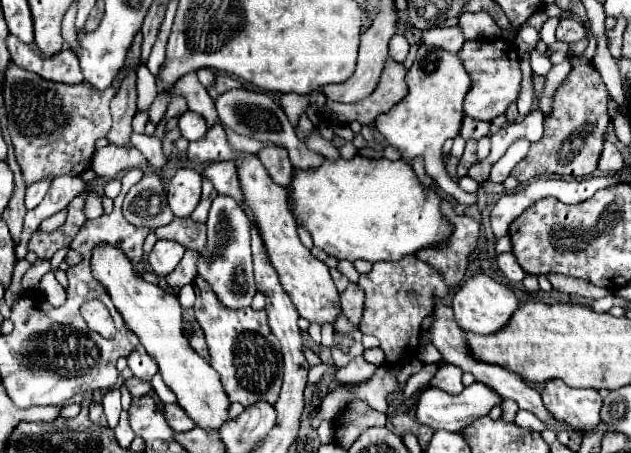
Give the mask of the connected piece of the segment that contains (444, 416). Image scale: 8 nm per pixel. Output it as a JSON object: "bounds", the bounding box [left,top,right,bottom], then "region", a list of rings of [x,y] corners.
{"bounds":[416,383,502,433],"region":[[[472,383],[470,387],[466,387],[460,395],[448,395],[444,393],[442,389],[436,389],[436,387],[428,387],[426,391],[422,391],[418,395],[418,405],[416,405],[416,417],[430,425],[432,429],[446,429],[446,431],[452,431],[452,433],[460,433],[460,429],[472,425],[476,419],[480,417],[486,417],[490,413],[492,407],[496,405],[502,405],[502,397],[490,389],[488,385],[482,385],[482,383]]]}

